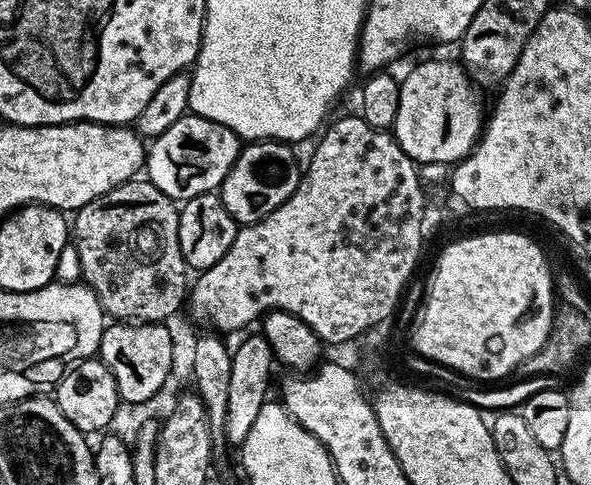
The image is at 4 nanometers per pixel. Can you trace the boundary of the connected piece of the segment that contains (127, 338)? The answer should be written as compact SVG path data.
M112 321L105 326L100 342L98 358L101 363L114 373L114 385L118 385L118 393L125 404L148 403L164 387L168 374L172 371L172 335L164 323L121 323Z

